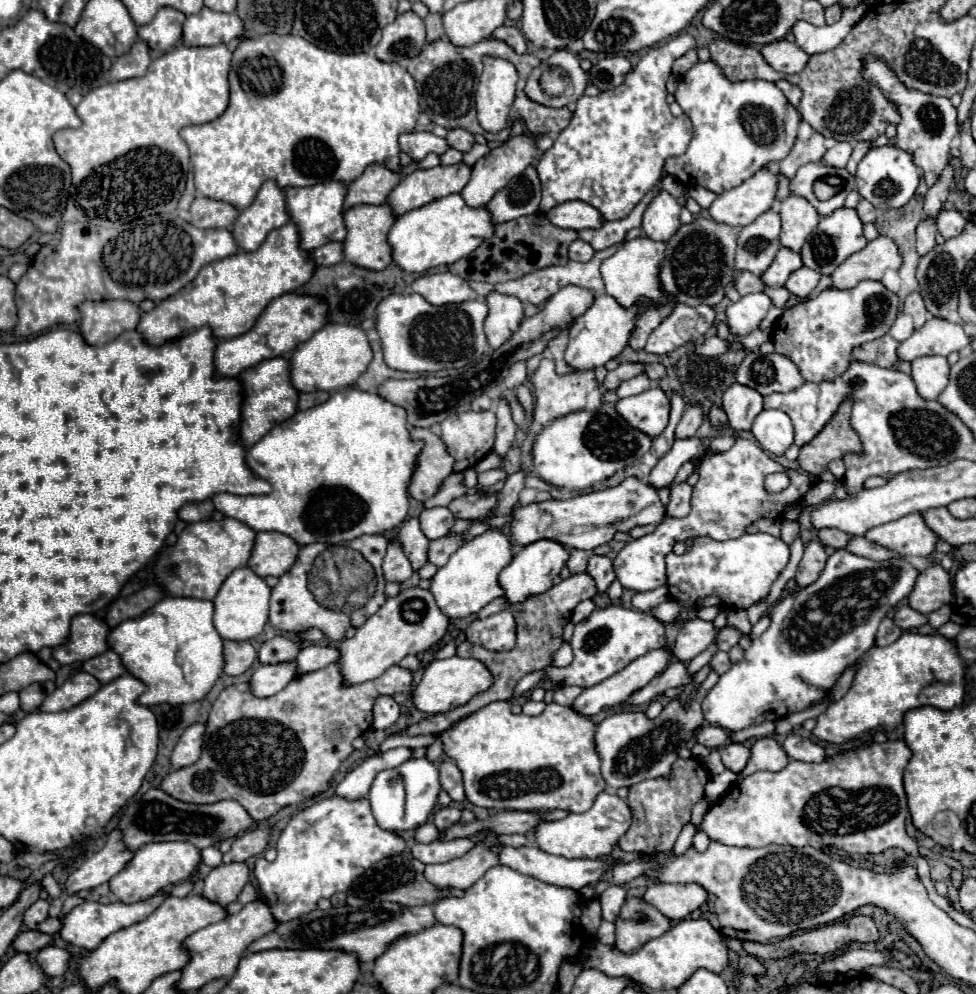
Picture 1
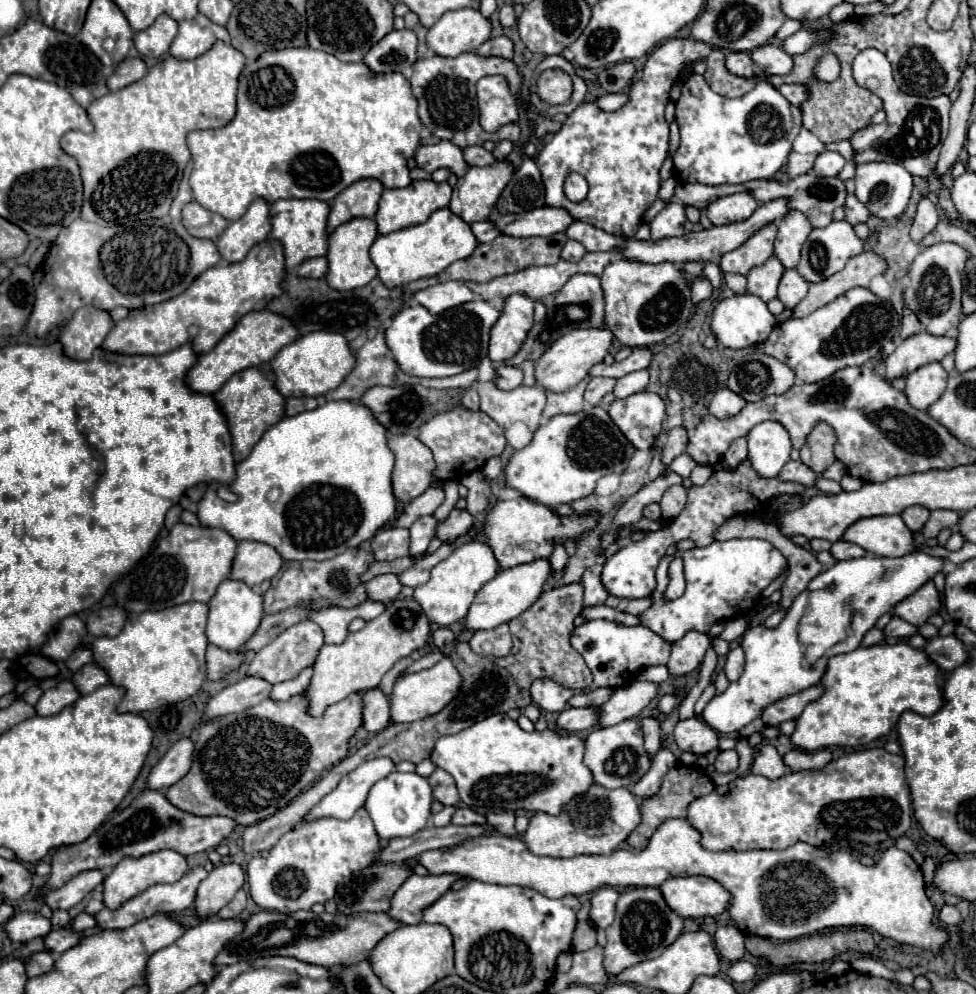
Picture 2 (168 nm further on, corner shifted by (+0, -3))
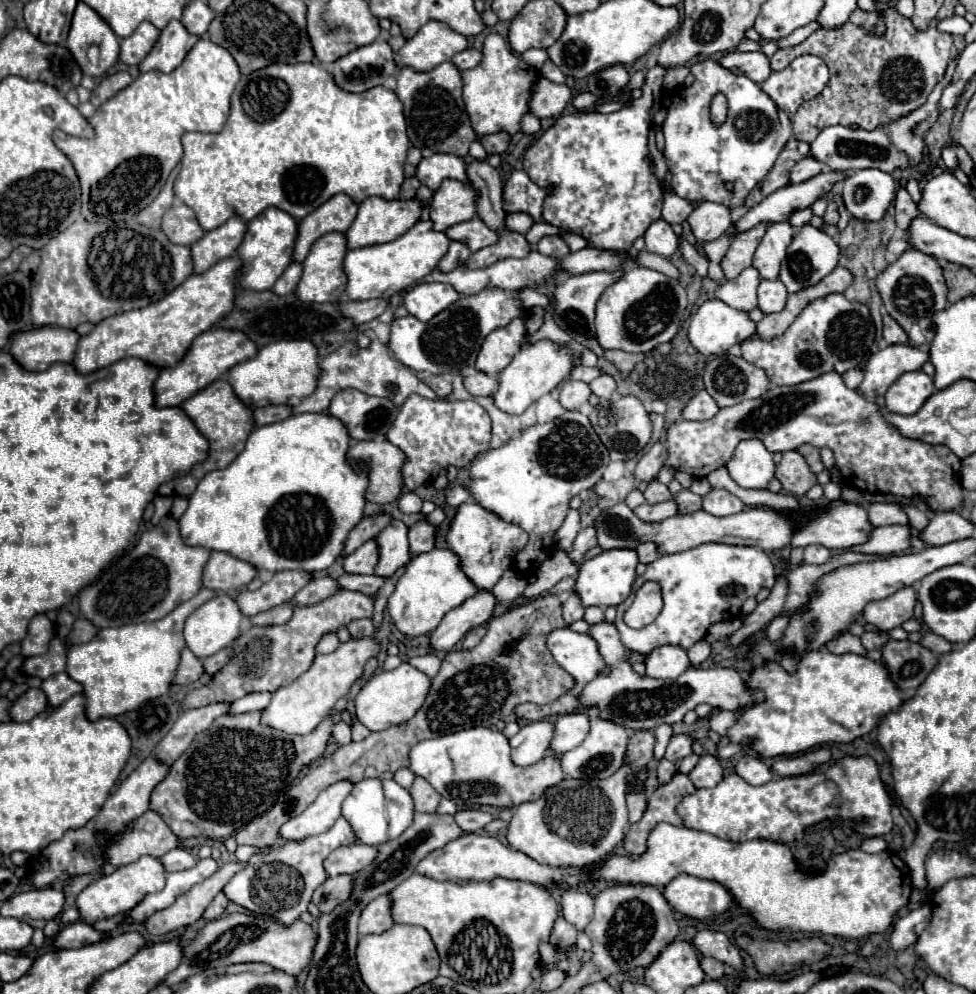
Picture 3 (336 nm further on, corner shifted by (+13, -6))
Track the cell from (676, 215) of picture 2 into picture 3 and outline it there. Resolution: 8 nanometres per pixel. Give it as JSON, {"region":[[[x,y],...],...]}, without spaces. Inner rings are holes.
{"region":[[[655,220],[647,232],[645,232],[645,250],[659,254],[659,256],[671,256],[677,246],[679,246],[679,238],[673,234],[671,226],[665,220]]]}

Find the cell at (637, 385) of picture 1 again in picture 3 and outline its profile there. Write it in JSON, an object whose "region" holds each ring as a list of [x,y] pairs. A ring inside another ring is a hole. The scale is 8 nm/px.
{"region":[[[601,374],[601,376],[597,376],[597,378],[589,384],[589,388],[591,388],[591,392],[597,394],[599,398],[607,400],[607,398],[613,396],[617,384],[615,384],[615,380],[613,380],[609,374]]]}

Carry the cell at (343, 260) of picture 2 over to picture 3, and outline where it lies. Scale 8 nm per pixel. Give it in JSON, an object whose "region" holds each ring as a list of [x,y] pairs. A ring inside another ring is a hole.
{"region":[[[325,234],[323,238],[319,238],[309,256],[303,260],[303,276],[295,288],[295,296],[301,300],[301,302],[317,302],[317,304],[323,304],[323,302],[337,302],[341,298],[341,294],[345,292],[345,274],[343,274],[343,258],[347,254],[347,242],[345,242],[345,236],[343,234]]]}

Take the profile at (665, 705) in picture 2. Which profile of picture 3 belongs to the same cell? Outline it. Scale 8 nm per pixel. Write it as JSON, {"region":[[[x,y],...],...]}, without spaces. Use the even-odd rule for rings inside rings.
{"region":[[[601,622],[591,626],[589,636],[597,642],[599,654],[603,656],[609,674],[599,674],[593,682],[589,682],[579,694],[579,706],[573,712],[585,712],[591,706],[597,706],[599,718],[621,724],[627,730],[651,730],[659,724],[677,724],[683,716],[693,710],[697,704],[711,704],[713,708],[723,708],[735,712],[739,706],[747,706],[747,702],[755,702],[759,694],[751,694],[751,690],[743,690],[743,676],[735,668],[687,668],[675,680],[655,680],[649,676],[641,676],[631,668],[627,648],[619,640],[619,632],[615,624]]]}

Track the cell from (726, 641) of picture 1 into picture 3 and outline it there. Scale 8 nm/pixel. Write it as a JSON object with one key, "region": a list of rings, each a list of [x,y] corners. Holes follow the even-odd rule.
{"region":[[[699,640],[695,646],[691,646],[691,648],[687,650],[689,662],[691,662],[693,666],[699,666],[701,662],[705,662],[705,660],[709,658],[709,654],[711,654],[711,646],[709,646],[707,640]]]}

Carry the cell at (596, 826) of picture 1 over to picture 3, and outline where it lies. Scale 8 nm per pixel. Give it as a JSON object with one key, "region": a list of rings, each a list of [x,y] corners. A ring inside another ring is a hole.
{"region":[[[627,766],[619,768],[613,776],[605,780],[565,778],[557,786],[547,788],[541,798],[519,804],[507,826],[509,846],[513,850],[527,854],[539,864],[557,866],[557,868],[585,868],[589,864],[599,862],[623,840],[623,832],[629,826],[627,804],[625,804],[625,778],[627,778]]]}

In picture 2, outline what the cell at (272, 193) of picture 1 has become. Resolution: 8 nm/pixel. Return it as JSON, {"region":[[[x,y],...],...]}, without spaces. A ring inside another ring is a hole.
{"region":[[[254,199],[252,205],[248,207],[248,211],[244,213],[244,217],[240,217],[238,221],[232,221],[226,231],[220,235],[220,239],[216,241],[220,255],[230,261],[242,261],[248,251],[264,241],[270,231],[270,219],[268,219],[268,211],[270,211],[270,203],[266,199]]]}

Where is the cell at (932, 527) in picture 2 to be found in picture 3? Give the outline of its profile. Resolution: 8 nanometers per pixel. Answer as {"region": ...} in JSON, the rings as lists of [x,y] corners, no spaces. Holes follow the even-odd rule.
{"region":[[[881,526],[873,528],[867,542],[847,550],[861,554],[877,554],[881,558],[903,552],[909,548],[909,526]]]}

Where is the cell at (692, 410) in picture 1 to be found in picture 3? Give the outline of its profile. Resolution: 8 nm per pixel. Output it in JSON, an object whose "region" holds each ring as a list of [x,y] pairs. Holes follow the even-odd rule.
{"region":[[[661,442],[653,444],[653,448],[647,454],[643,454],[643,458],[637,462],[637,468],[633,472],[635,478],[639,478],[643,482],[651,482],[657,476],[659,468],[665,464],[665,460],[667,460],[665,444],[661,444]]]}

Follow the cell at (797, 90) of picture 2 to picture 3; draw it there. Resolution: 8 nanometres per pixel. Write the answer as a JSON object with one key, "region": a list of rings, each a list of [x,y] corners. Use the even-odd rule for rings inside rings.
{"region":[[[795,58],[787,68],[773,72],[761,88],[785,112],[795,114],[797,108],[815,98],[827,84],[829,70],[821,58]]]}

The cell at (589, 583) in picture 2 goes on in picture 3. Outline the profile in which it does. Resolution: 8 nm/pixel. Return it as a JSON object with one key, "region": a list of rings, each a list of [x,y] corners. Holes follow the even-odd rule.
{"region":[[[569,594],[567,602],[563,604],[563,620],[565,620],[565,626],[581,620],[583,618],[583,612],[585,612],[585,608],[581,606],[577,594]]]}

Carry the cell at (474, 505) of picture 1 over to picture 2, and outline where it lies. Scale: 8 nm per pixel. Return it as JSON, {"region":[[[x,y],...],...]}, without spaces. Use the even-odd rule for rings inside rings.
{"region":[[[452,509],[450,517],[448,517],[444,523],[438,523],[438,533],[436,533],[436,535],[438,535],[442,541],[450,543],[450,541],[454,541],[456,537],[464,535],[464,533],[470,529],[472,521],[474,521],[474,517],[472,517],[466,509]]]}

